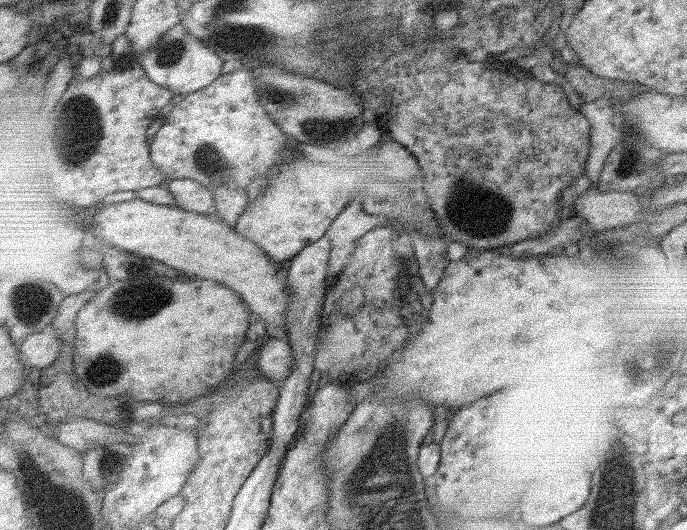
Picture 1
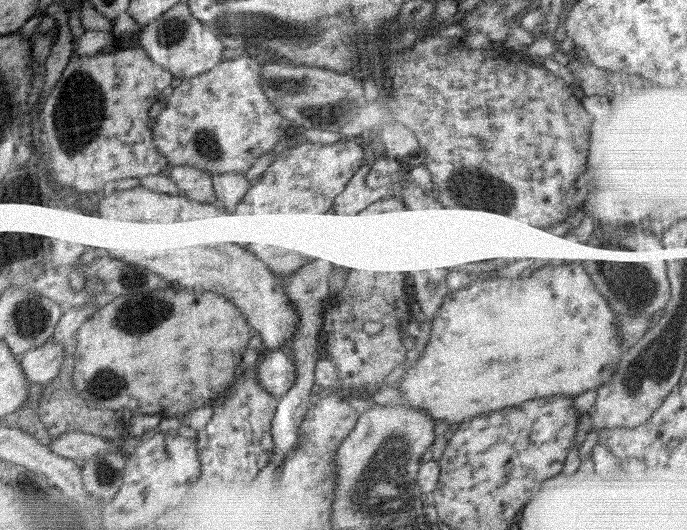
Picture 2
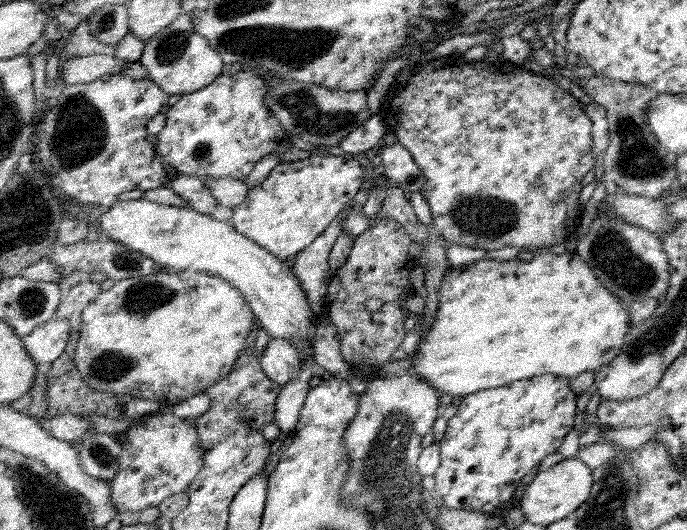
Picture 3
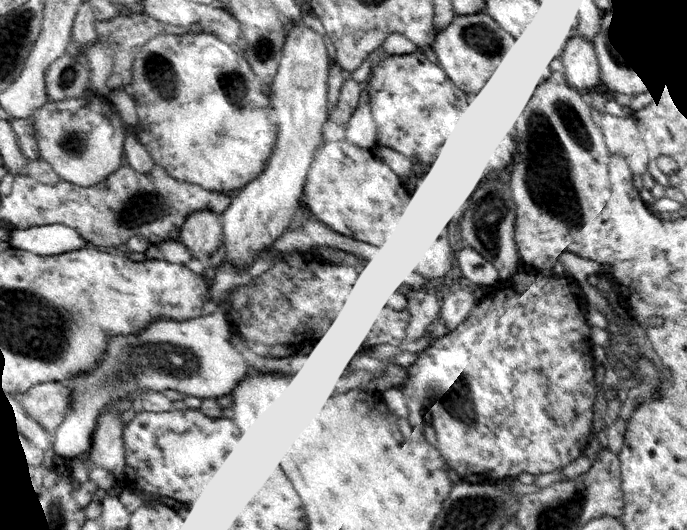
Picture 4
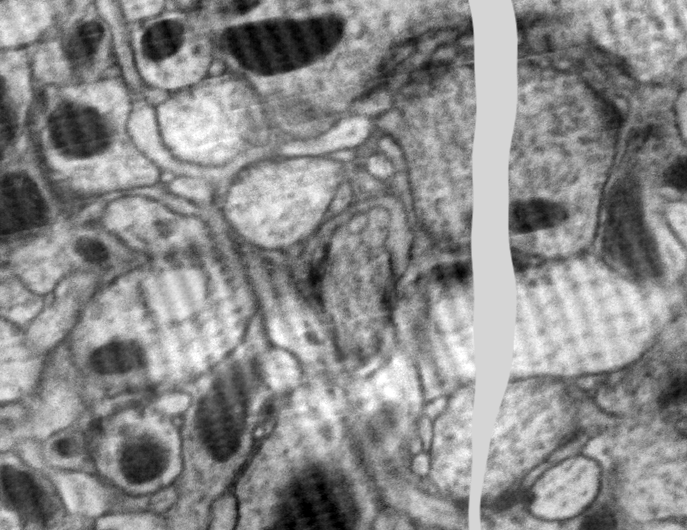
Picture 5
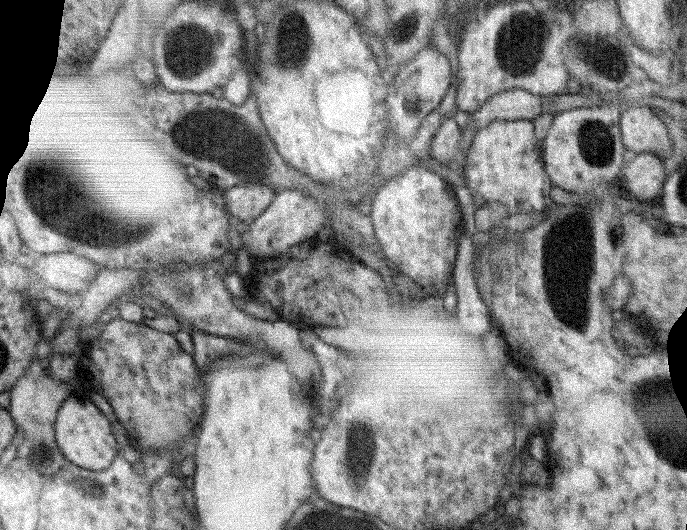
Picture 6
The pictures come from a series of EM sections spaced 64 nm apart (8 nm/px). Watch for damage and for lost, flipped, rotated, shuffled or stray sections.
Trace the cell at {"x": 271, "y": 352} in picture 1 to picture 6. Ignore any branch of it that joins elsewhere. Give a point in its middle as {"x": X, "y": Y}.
{"x": 246, "y": 205}

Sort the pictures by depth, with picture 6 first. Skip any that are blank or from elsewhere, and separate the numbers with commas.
6, 5, 4, 3, 2, 1

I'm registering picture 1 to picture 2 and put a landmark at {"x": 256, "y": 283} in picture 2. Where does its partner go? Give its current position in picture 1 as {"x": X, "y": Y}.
{"x": 257, "y": 269}

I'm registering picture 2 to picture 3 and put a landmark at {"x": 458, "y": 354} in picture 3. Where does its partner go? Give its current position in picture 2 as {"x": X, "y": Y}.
{"x": 457, "y": 377}

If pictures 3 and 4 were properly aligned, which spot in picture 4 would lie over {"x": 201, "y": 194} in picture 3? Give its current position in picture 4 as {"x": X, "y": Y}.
{"x": 345, "y": 108}

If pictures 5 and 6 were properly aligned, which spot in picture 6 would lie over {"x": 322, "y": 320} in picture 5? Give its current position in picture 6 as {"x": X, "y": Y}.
{"x": 291, "y": 248}

